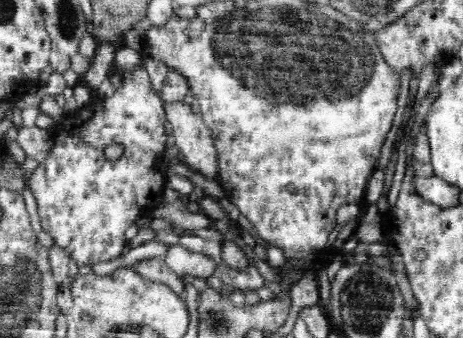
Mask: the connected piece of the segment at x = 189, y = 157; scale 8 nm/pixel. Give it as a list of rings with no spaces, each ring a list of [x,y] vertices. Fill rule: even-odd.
[[[183,101],[165,105],[164,111],[168,122],[172,124],[172,135],[175,136],[176,145],[181,151],[181,161],[197,174],[217,180],[220,174],[220,152],[217,150],[212,130],[203,122],[201,115],[193,113],[191,106]]]

